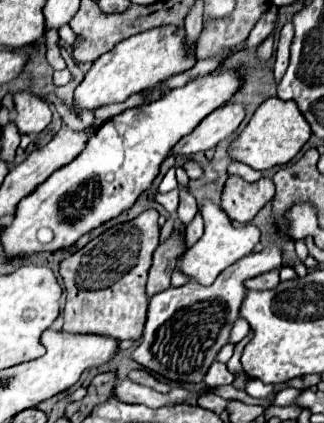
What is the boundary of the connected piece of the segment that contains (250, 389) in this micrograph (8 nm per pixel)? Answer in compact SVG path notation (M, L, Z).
M249 378L247 384L245 384L245 392L247 392L249 396L253 396L253 398L267 398L267 396L273 392L273 386L263 384L261 380Z

